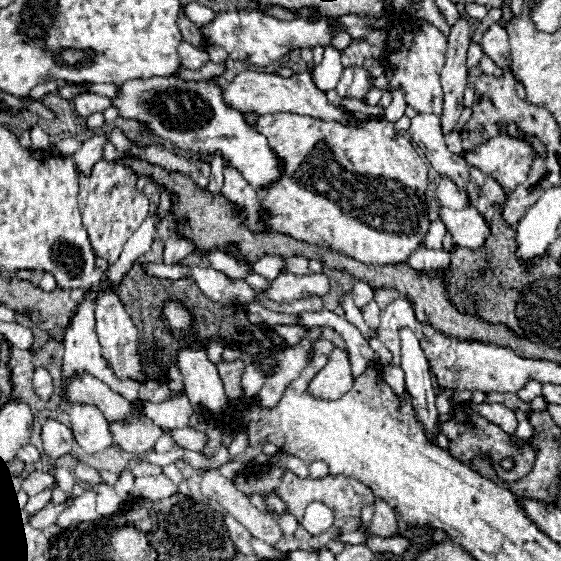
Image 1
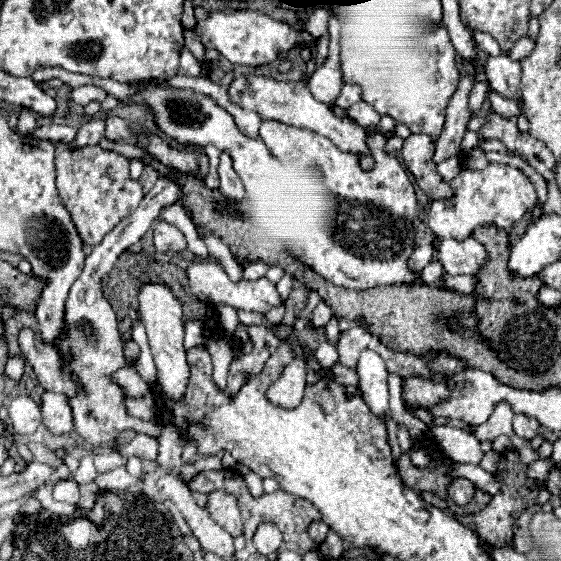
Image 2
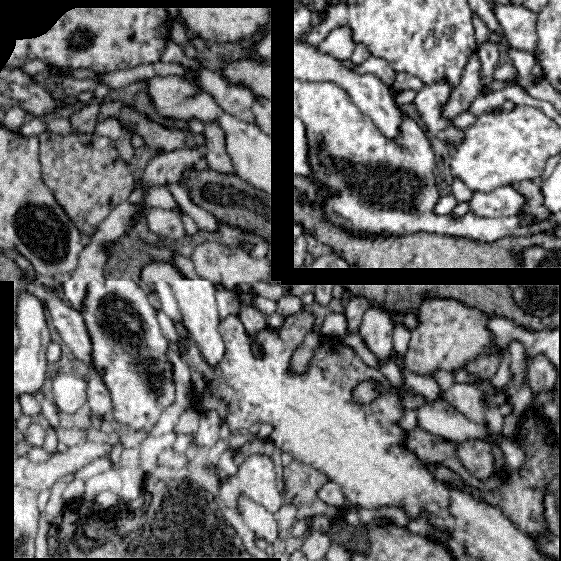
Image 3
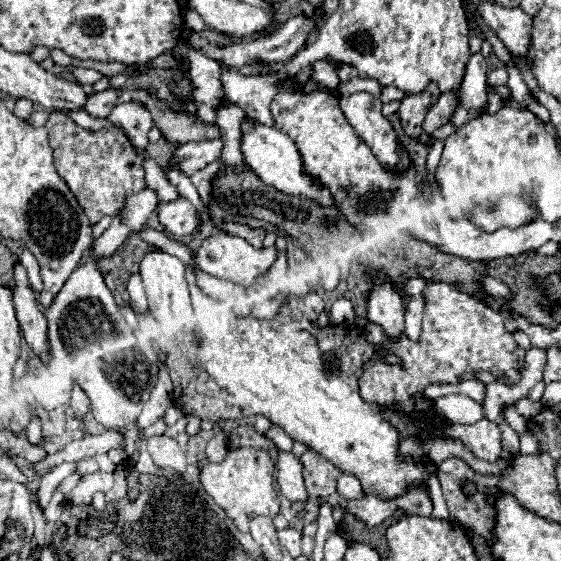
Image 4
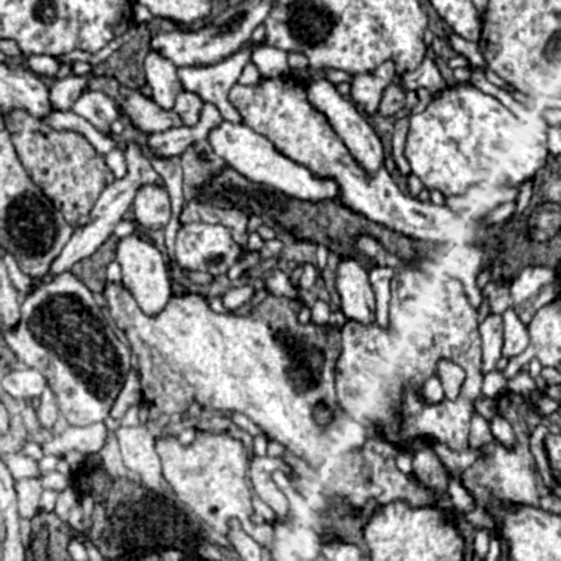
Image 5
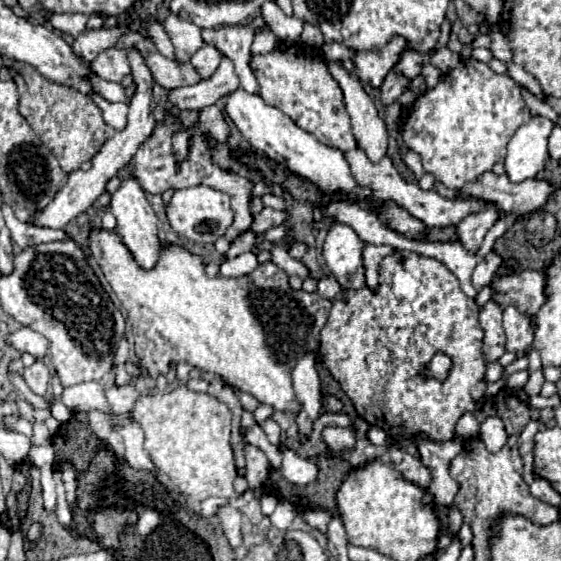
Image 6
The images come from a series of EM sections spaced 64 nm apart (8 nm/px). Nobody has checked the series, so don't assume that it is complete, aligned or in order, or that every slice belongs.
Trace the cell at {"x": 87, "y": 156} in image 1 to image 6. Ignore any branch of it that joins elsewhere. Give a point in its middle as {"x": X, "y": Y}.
{"x": 88, "y": 45}

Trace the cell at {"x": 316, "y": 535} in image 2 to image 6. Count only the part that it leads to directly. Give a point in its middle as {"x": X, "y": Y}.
{"x": 307, "y": 384}

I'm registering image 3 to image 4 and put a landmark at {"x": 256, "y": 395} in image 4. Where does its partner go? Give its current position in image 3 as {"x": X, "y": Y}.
{"x": 267, "y": 399}

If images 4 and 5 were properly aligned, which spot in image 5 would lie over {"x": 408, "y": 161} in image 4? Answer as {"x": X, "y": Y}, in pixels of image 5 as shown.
{"x": 376, "y": 144}

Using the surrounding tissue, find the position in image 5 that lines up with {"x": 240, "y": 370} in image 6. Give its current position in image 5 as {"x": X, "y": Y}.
{"x": 256, "y": 405}

